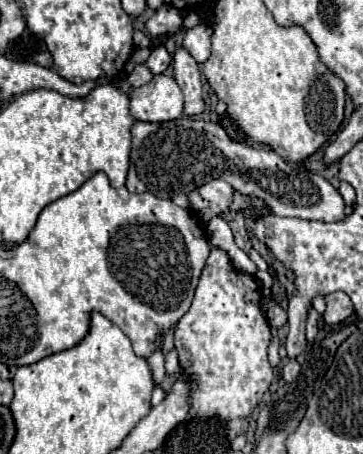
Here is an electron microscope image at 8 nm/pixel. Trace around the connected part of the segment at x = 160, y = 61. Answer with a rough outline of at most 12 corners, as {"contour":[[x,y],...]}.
{"contour":[[165,46],[153,48],[145,60],[153,74],[163,74],[171,64]]}

